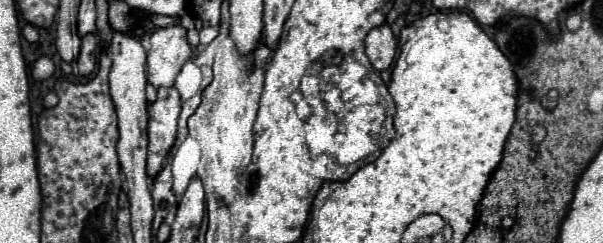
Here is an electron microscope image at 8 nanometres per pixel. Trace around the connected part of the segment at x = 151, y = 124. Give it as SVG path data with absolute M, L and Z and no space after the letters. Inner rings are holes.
M158 88L156 100L148 102L148 176L154 178L164 164L168 150L176 138L180 94L176 88Z

